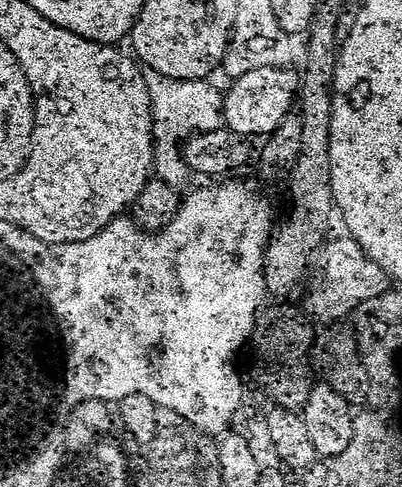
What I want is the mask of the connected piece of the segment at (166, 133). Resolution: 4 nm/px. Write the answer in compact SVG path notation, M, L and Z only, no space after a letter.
M145 68L142 76L148 88L150 112L154 127L154 166L157 178L168 182L173 188L183 190L192 172L181 156L183 142L192 135L217 131L223 124L223 92L208 79L178 79L165 77L156 70Z

